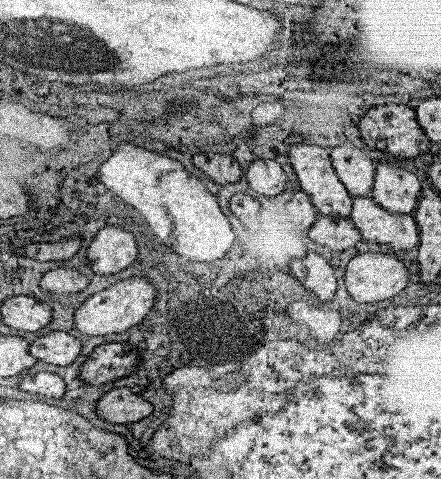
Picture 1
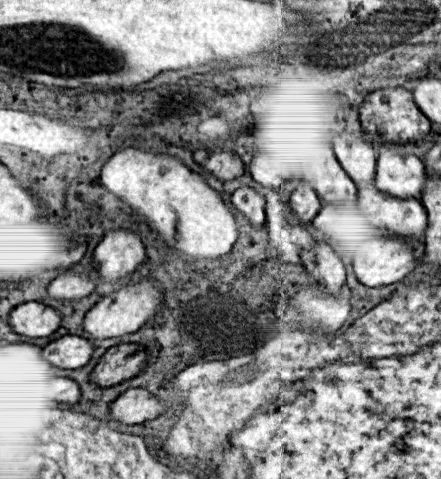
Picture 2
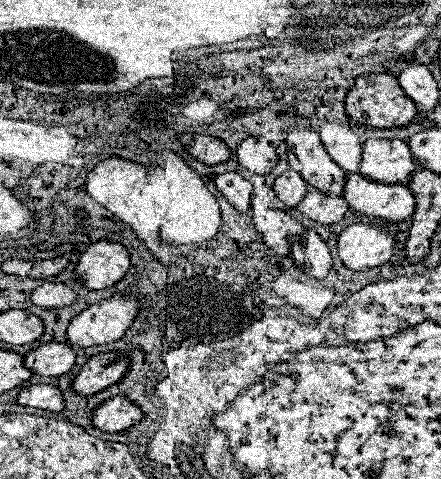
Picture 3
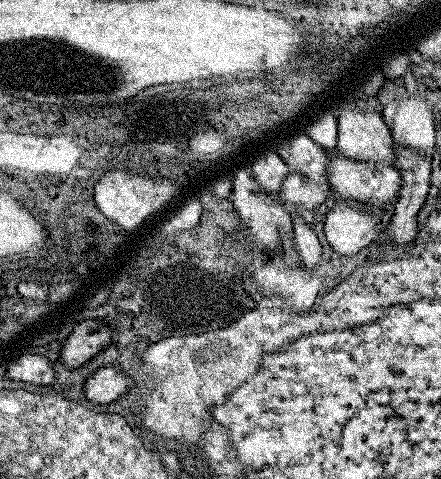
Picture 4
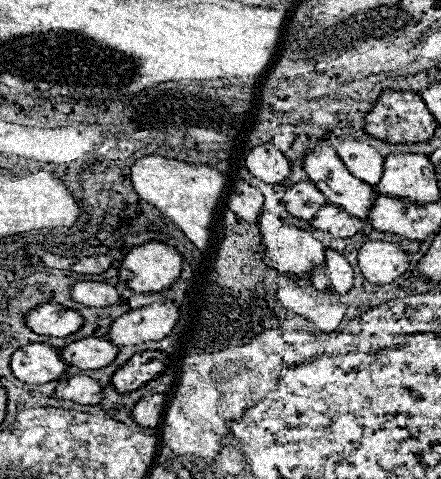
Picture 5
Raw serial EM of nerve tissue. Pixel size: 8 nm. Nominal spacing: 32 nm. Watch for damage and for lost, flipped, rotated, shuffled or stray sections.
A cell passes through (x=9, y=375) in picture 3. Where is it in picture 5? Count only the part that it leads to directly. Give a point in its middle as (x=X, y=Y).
(x=36, y=364)

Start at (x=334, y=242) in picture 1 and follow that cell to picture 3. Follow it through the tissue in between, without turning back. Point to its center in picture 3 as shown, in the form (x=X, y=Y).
(x=317, y=206)

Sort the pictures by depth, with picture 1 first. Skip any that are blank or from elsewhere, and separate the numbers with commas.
1, 2, 3, 4, 5

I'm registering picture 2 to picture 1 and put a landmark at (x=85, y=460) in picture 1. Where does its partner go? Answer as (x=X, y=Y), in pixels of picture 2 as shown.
(x=106, y=461)

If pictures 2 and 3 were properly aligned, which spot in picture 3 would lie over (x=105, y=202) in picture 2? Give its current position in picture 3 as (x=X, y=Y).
(x=90, y=209)

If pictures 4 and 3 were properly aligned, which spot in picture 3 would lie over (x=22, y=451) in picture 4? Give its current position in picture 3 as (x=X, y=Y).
(x=20, y=472)

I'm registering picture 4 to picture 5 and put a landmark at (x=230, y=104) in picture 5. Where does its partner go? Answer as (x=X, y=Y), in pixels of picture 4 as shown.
(x=216, y=106)

